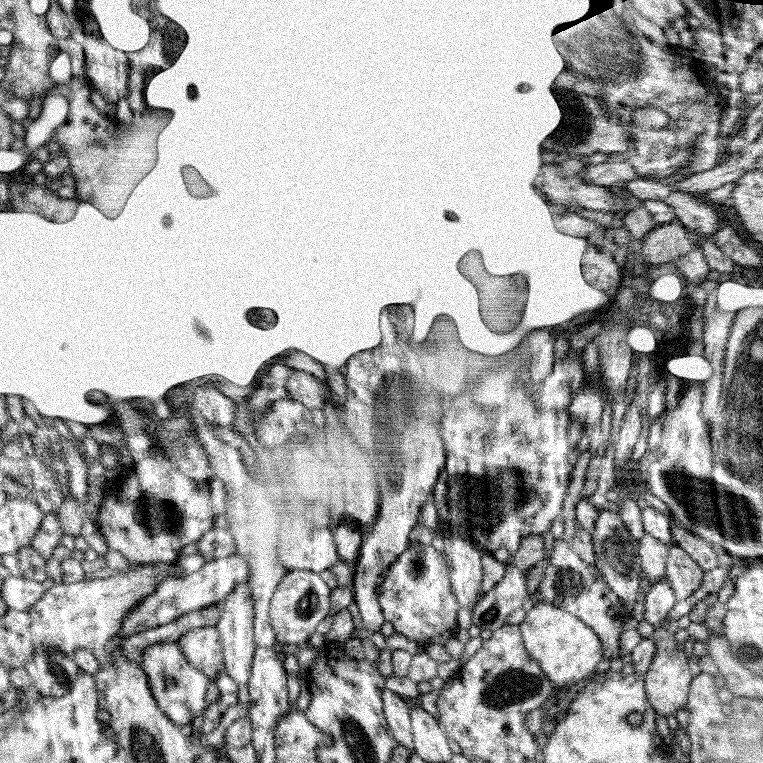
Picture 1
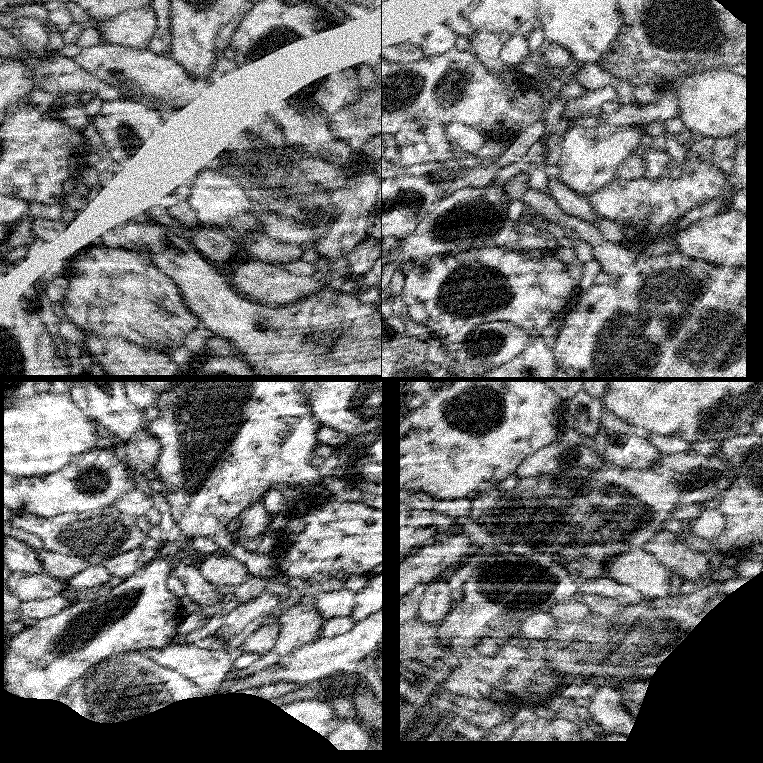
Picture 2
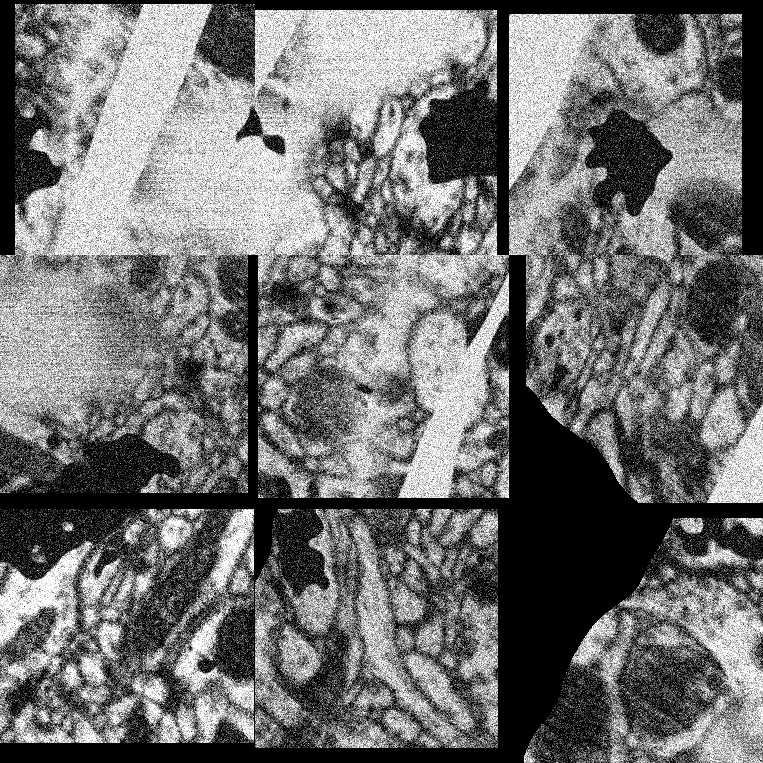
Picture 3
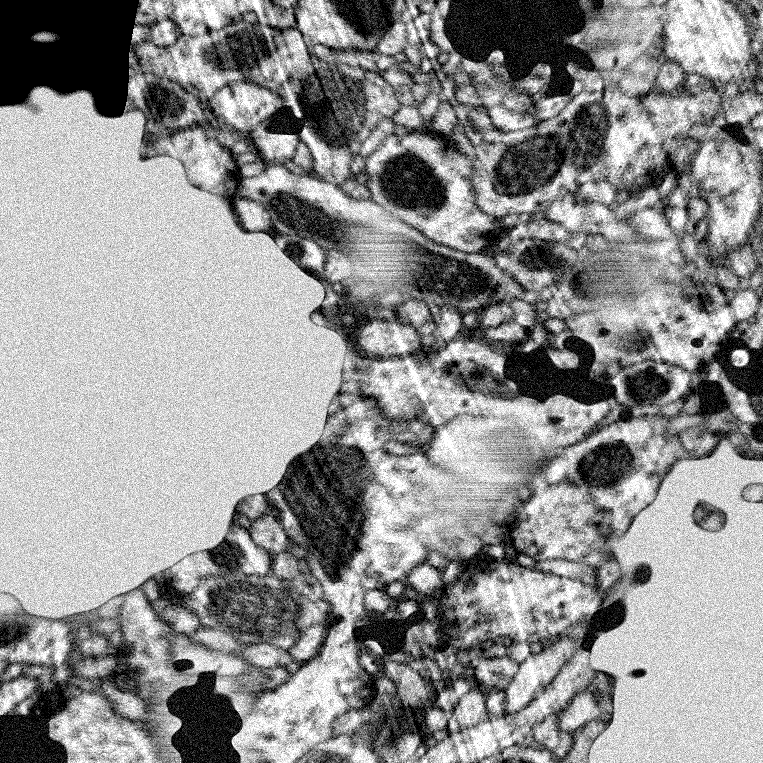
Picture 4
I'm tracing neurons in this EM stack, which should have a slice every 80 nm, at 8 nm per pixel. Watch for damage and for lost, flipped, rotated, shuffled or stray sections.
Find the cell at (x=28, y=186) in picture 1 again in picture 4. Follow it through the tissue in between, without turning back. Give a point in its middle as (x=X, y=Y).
(x=731, y=177)

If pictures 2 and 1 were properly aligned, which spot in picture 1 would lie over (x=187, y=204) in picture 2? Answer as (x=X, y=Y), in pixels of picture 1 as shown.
(x=322, y=571)

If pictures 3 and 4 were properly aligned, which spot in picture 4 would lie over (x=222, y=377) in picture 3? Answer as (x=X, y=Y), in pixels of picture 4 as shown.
(x=650, y=138)

